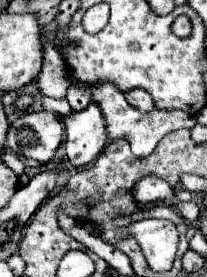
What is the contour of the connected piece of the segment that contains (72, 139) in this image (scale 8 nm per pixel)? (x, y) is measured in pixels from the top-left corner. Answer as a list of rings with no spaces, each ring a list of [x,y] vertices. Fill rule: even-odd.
[[[95,103],[83,111],[71,111],[65,117],[65,133],[65,149],[73,167],[85,167],[93,163],[109,143],[105,119]]]

